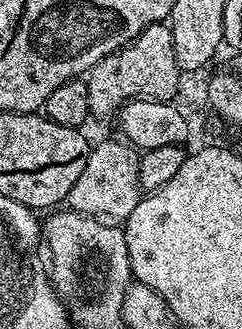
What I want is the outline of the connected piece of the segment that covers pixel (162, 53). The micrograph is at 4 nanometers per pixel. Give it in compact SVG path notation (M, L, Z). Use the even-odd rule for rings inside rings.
M169 24L149 25L128 42L125 49L108 54L90 68L85 78L90 112L95 118L113 118L126 102L135 99L173 102L178 93L178 77L180 70Z

